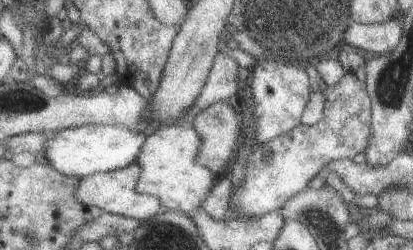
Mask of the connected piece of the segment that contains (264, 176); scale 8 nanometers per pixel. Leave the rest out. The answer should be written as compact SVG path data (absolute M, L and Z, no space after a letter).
M348 72L337 84L327 85L322 93L325 99L323 116L315 124L304 125L300 122L285 134L256 146L246 164L243 180L231 195L228 218L238 218L239 215L245 215L247 218L260 217L280 209L294 194L307 187L311 179L328 163L337 159L353 159L369 146L372 133L370 129L372 102L364 81L359 80L355 73Z

